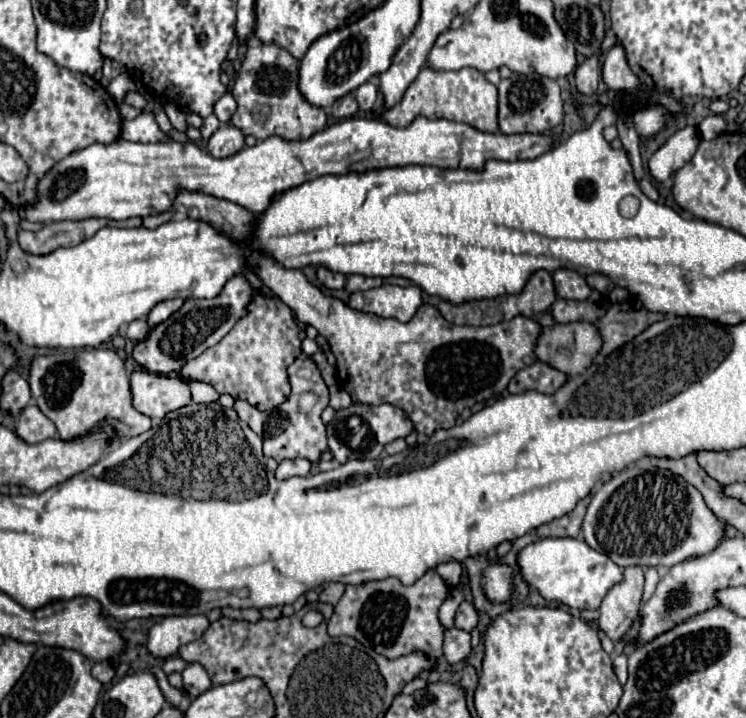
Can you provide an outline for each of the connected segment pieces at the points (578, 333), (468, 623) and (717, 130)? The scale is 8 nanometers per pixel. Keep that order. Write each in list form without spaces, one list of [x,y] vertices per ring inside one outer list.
[[[587,322],[553,324],[553,326],[541,330],[541,334],[537,338],[535,356],[543,364],[549,364],[551,368],[555,368],[567,376],[579,376],[591,364],[591,360],[599,354],[601,346],[603,346],[603,338],[601,338],[599,330],[595,328],[595,324],[587,324]]]
[[[461,602],[459,610],[457,610],[455,626],[465,630],[465,632],[471,632],[477,626],[477,610],[475,610],[475,606],[471,602]]]
[[[707,116],[701,120],[701,124],[697,128],[699,128],[699,134],[703,140],[713,140],[715,136],[725,132],[725,126],[727,126],[727,122],[723,120],[723,116]]]

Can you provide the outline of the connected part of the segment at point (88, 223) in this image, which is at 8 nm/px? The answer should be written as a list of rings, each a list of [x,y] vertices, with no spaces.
[[[103,218],[79,220],[79,222],[51,222],[45,224],[39,232],[19,230],[19,244],[29,254],[49,254],[59,246],[75,246],[87,238],[91,238],[103,226],[121,226],[121,228],[137,228],[141,226],[141,218],[131,218],[123,222],[111,222]]]

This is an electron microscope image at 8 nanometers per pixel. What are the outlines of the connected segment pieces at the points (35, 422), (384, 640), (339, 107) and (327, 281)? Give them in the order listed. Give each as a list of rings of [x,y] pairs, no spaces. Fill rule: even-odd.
[[[35,404],[27,406],[21,412],[15,432],[27,444],[37,444],[37,442],[43,442],[47,438],[55,438],[57,436],[55,424],[43,412],[39,412],[39,406],[35,406]]]
[[[429,570],[415,584],[403,586],[395,578],[367,582],[361,586],[347,586],[335,614],[329,620],[329,636],[351,636],[365,648],[397,660],[411,652],[423,652],[429,660],[437,662],[443,656],[443,626],[439,622],[439,606],[449,596],[449,586],[443,578]]]
[[[351,94],[345,96],[345,98],[341,98],[341,100],[337,100],[337,102],[331,106],[331,114],[333,114],[333,118],[337,118],[337,120],[347,120],[347,118],[355,116],[357,112],[359,112],[357,100],[355,100]]]
[[[319,268],[317,270],[317,278],[321,280],[321,284],[325,284],[327,288],[343,288],[347,282],[347,276],[341,272],[331,272],[329,268]]]

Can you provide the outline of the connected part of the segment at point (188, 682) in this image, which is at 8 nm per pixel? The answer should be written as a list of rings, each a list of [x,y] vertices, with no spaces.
[[[187,664],[187,668],[183,670],[181,676],[183,676],[185,690],[193,698],[203,694],[207,688],[211,688],[211,678],[207,676],[207,670],[201,664]]]

